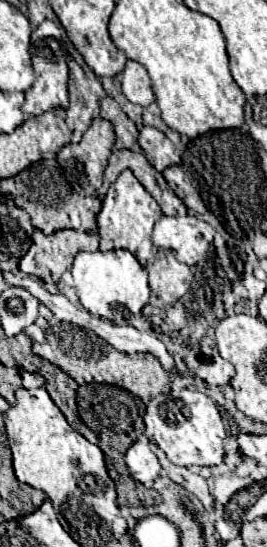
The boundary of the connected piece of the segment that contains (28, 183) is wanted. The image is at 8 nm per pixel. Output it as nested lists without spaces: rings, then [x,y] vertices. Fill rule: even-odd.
[[[40,160],[16,174],[16,190],[16,206],[24,208],[30,214],[32,224],[44,234],[64,229],[93,232],[97,228],[96,218],[102,207],[101,200],[97,196],[84,197],[72,191],[56,160]]]

